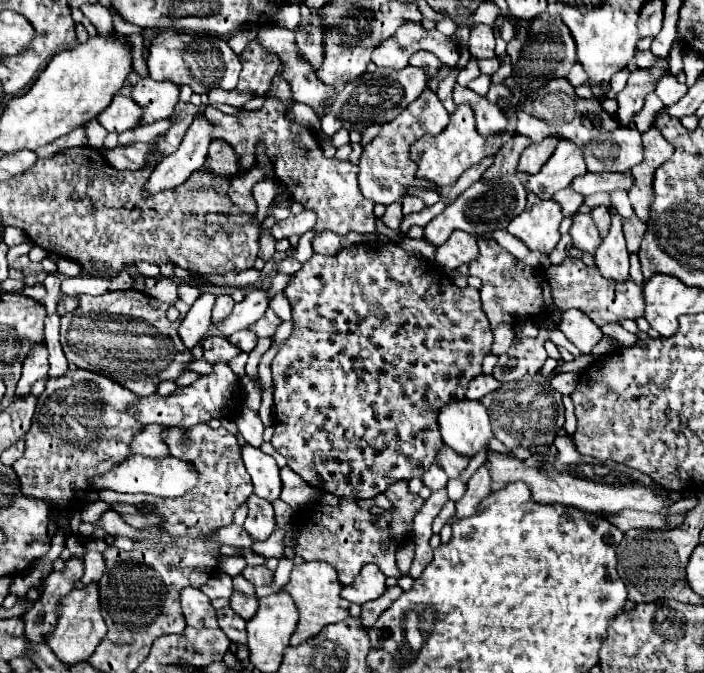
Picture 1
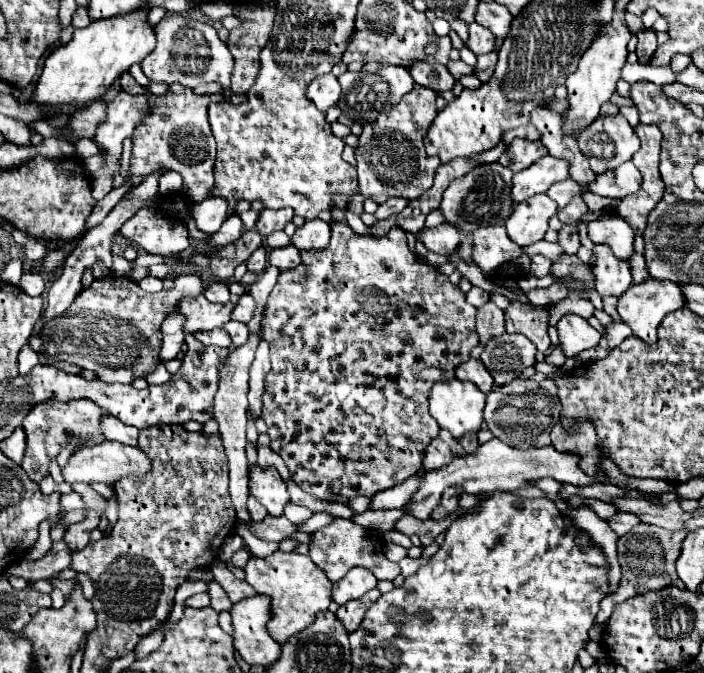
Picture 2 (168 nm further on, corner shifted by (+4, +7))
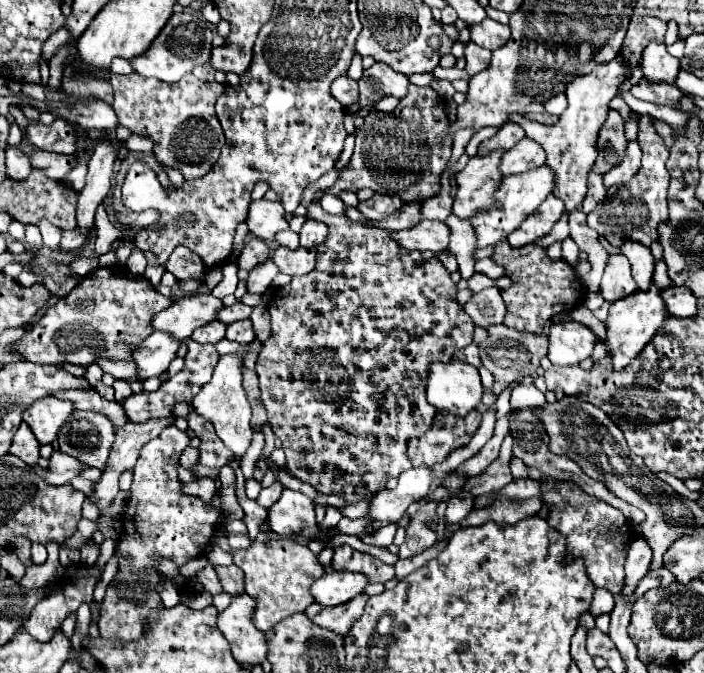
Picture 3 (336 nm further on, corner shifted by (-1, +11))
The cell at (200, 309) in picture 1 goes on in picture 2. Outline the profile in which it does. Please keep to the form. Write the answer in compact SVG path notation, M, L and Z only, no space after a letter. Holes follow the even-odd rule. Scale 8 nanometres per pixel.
M172 315L172 317L166 317L160 325L160 331L162 331L162 347L160 347L160 361L168 361L168 359L174 359L178 353L180 353L180 347L184 343L184 333L182 333L182 323L184 323L184 317L182 315Z

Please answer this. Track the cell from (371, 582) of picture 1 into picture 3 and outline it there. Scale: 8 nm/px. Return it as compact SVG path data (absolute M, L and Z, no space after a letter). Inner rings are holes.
M327 567L325 575L311 587L311 593L317 603L335 607L357 597L367 585L369 579L363 573L335 573L331 567Z

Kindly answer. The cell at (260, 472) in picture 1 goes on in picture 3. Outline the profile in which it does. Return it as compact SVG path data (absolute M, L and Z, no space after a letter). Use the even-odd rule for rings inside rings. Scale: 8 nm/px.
M283 489L281 499L269 509L269 521L271 529L281 537L301 533L311 539L317 533L313 501L299 491Z

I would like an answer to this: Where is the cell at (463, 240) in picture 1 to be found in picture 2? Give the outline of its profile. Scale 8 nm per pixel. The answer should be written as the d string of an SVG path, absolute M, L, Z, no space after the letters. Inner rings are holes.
M438 225L438 227L424 227L418 235L416 235L424 247L428 251L434 251L434 253L440 253L440 255L448 255L452 251L458 249L460 245L460 233L454 225Z

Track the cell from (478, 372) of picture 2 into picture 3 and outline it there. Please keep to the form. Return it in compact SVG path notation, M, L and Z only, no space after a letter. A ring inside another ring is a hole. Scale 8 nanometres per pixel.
M471 343L469 347L465 347L463 351L457 351L457 353L455 353L455 357L457 357L457 359L461 359L461 361L465 361L465 363L469 363L469 365L473 365L473 367L481 367L479 347L477 347L475 343Z

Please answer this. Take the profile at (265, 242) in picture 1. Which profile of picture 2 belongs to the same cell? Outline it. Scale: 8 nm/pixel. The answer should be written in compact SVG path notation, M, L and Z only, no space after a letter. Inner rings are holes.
M260 247L260 249L256 249L256 251L252 253L252 257L248 259L248 263L246 263L248 271L252 271L252 273L262 273L262 269L266 267L266 257L268 257L268 251L266 251L266 247Z

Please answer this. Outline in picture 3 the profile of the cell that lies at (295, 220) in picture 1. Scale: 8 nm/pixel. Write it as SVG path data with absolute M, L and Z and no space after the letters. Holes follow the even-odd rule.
M267 199L253 201L249 205L247 225L255 237L265 239L265 241L271 241L275 233L289 227L281 201L267 201Z

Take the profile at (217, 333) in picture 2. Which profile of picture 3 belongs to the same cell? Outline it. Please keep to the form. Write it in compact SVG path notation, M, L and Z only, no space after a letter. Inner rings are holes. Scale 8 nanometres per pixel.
M211 321L211 323L203 325L203 327L199 327L199 329L191 335L191 339L197 341L197 343L219 343L221 339L225 339L225 329L227 329L225 323L221 323L221 321Z

